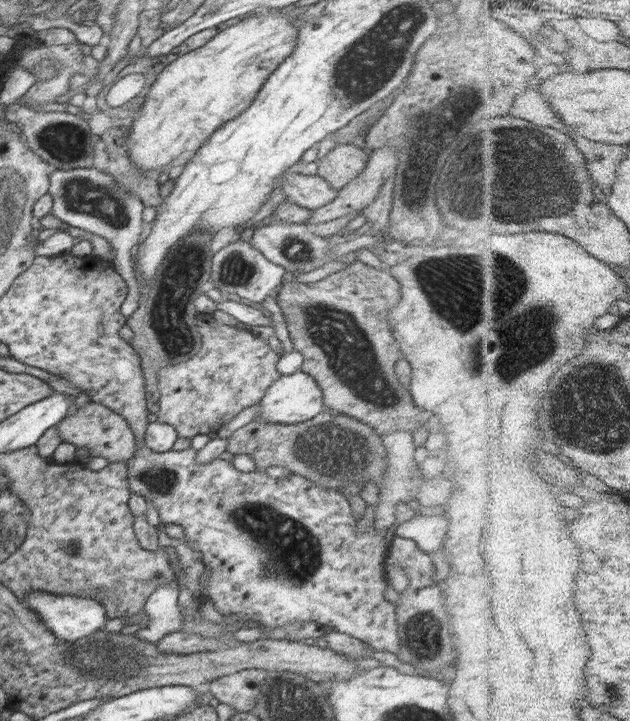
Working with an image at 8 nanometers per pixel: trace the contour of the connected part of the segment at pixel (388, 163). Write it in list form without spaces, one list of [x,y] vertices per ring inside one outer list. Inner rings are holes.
[[[388,147],[372,151],[365,169],[339,189],[334,200],[314,209],[308,225],[314,226],[353,212],[362,212],[361,210],[370,206],[378,197],[382,184],[396,172],[397,156]]]

